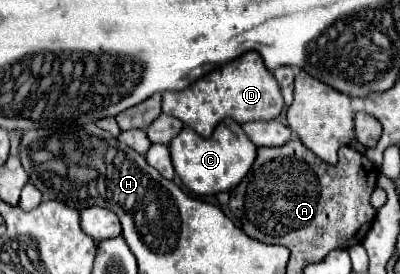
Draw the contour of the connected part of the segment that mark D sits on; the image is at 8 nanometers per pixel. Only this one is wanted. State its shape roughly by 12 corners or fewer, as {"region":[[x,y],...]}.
{"region":[[258,52],[162,94],[162,112],[210,138],[220,120],[284,108]]}

